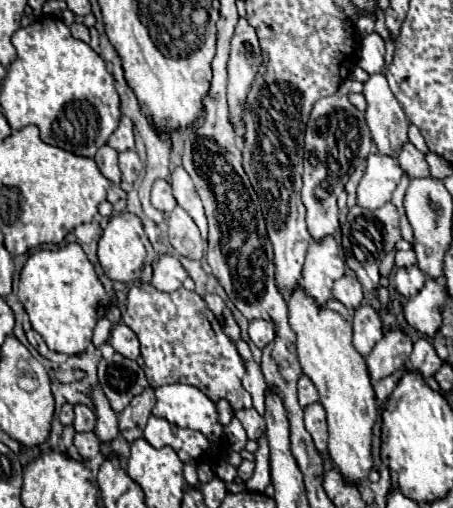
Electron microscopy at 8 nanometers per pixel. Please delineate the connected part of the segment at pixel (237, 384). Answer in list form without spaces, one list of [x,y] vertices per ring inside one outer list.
[[[131,283],[123,321],[139,337],[141,355],[145,359],[143,369],[151,387],[189,383],[207,393],[211,401],[227,399],[233,411],[253,407],[251,395],[241,385],[245,373],[243,359],[231,339],[223,333],[217,317],[195,291],[181,287],[173,293],[163,293],[151,283]]]

